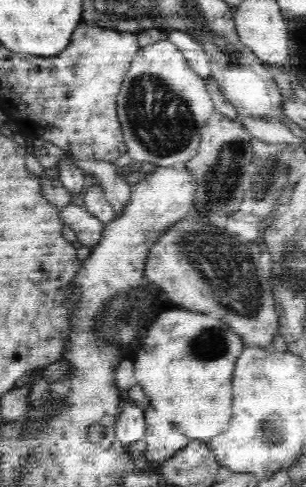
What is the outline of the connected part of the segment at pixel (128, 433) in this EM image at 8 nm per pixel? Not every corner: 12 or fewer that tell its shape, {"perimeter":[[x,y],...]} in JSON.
{"perimeter":[[128,399],[114,428],[127,445],[146,435],[145,410]]}

